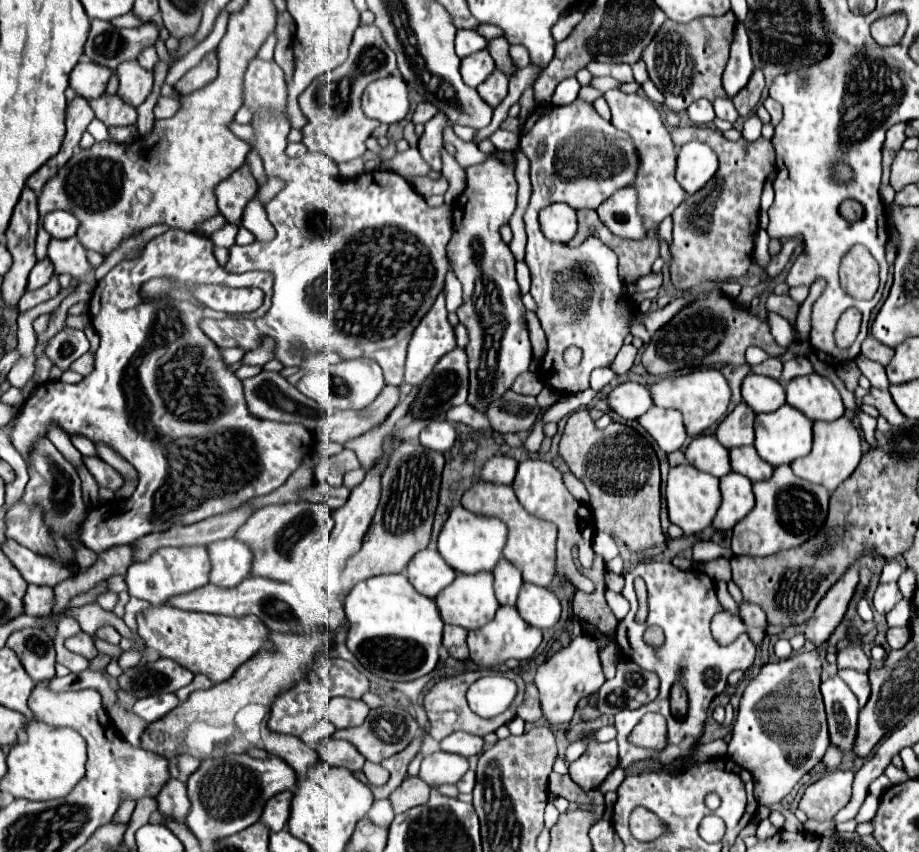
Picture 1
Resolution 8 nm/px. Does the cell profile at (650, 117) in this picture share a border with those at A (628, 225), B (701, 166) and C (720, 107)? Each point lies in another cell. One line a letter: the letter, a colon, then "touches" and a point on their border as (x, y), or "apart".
A: touches (637, 209)
B: touches (675, 174)
C: apart

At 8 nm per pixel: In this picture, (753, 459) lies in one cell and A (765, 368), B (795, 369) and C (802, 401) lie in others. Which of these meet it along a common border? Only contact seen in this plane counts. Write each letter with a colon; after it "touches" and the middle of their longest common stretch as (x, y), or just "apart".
A: apart
B: apart
C: apart

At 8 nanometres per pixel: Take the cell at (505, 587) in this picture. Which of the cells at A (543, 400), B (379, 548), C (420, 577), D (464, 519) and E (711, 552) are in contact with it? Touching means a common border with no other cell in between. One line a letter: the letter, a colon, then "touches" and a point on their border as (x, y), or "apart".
A: apart
B: apart
C: apart
D: touches (497, 563)
E: apart

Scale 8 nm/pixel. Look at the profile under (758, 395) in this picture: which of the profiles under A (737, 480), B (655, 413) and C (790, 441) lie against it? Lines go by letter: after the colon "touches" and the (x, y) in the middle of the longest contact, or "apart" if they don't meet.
A: apart
B: apart
C: touches (771, 411)

